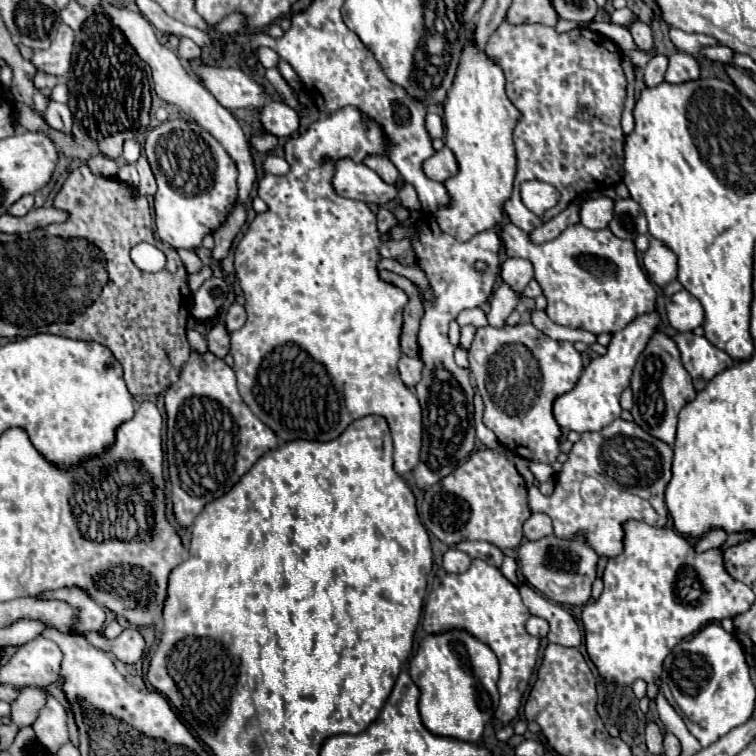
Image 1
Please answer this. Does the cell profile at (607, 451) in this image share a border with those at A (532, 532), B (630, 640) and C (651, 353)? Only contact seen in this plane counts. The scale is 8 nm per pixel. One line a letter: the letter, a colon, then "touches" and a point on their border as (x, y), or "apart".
A: touches (549, 518)
B: touches (623, 531)
C: touches (651, 433)

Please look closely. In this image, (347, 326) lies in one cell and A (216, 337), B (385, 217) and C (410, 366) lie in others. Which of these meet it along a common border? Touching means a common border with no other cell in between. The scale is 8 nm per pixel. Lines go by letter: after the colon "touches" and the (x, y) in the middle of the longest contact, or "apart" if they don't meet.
A: touches (230, 342)
B: touches (377, 224)
C: touches (399, 372)

